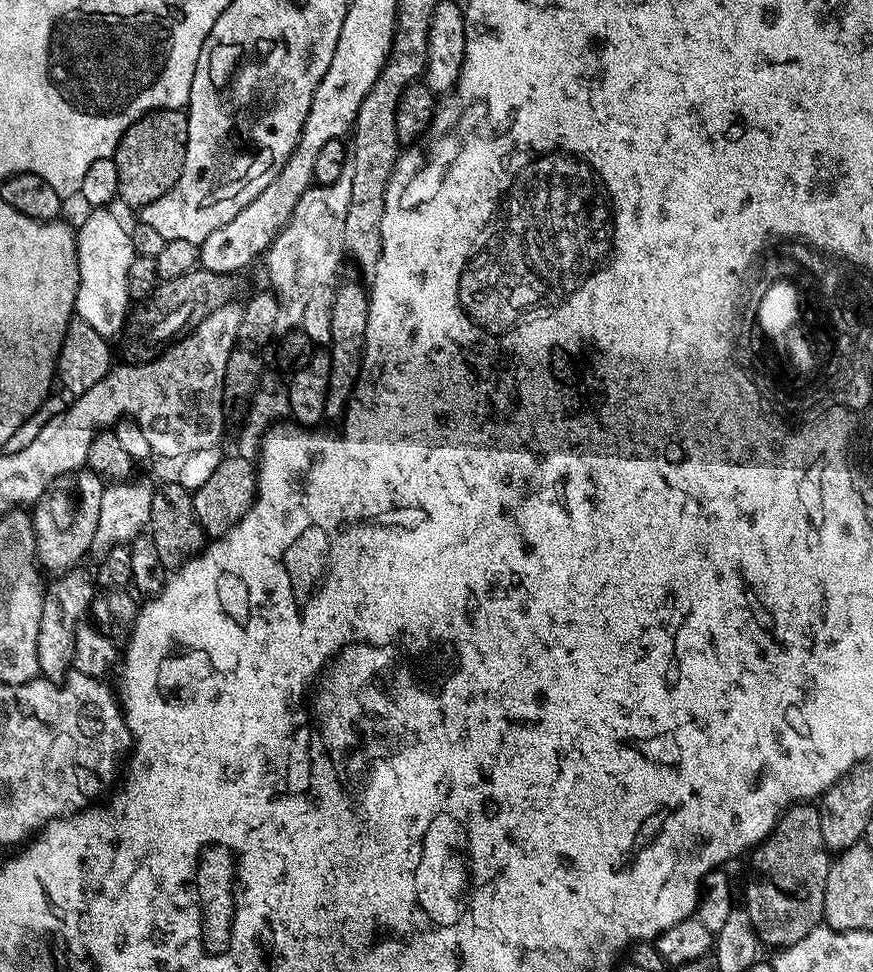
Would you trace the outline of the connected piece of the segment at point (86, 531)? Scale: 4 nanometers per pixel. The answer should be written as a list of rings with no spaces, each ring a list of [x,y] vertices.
[[[81,470],[60,476],[36,501],[31,509],[32,525],[36,534],[36,558],[45,573],[63,574],[72,571],[81,563],[87,552],[93,551],[94,534],[98,530],[98,513],[102,511],[102,494],[106,487],[105,481],[97,472]]]

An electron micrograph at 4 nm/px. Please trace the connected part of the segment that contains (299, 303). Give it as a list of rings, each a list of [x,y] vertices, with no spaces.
[[[345,166],[330,186],[316,184],[308,188],[306,194],[298,198],[298,206],[294,206],[287,224],[263,257],[262,264],[268,267],[268,280],[272,283],[270,288],[278,302],[276,326],[281,333],[299,329],[302,313],[314,290],[329,287],[337,279],[340,259],[346,256],[344,235],[346,210],[350,210],[350,182],[354,182],[354,170]]]

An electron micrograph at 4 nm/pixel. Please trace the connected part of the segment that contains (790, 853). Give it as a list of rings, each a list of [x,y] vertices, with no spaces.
[[[797,802],[784,809],[774,830],[762,843],[756,845],[751,856],[752,877],[748,880],[742,907],[750,914],[750,922],[760,937],[761,945],[768,947],[769,944],[772,950],[789,948],[794,942],[806,938],[810,930],[821,927],[830,853],[822,838],[819,807],[812,802]]]

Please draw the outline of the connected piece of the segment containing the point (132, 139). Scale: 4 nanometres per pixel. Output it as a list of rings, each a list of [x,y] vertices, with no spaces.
[[[157,108],[154,112],[147,112],[138,122],[130,125],[122,134],[122,138],[116,147],[115,161],[118,166],[118,190],[120,191],[119,199],[125,200],[133,210],[139,210],[147,206],[150,202],[158,202],[158,198],[162,198],[172,187],[178,182],[178,178],[182,174],[182,166],[186,166],[186,146],[188,145],[188,113],[179,108]]]

